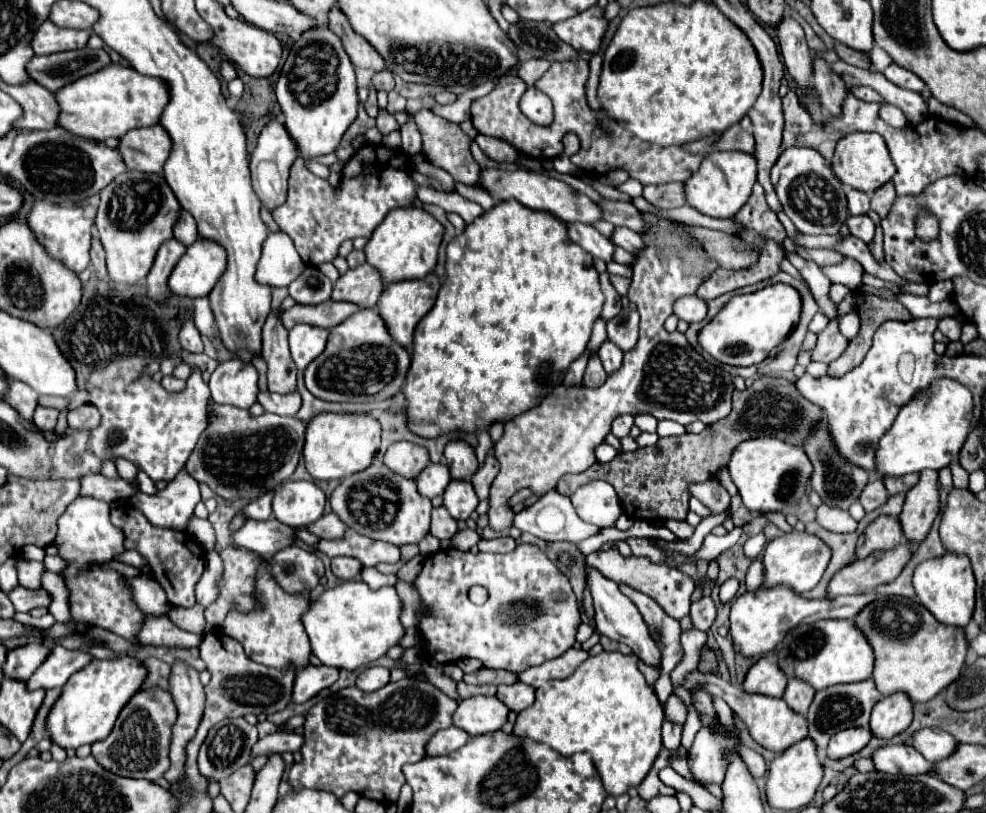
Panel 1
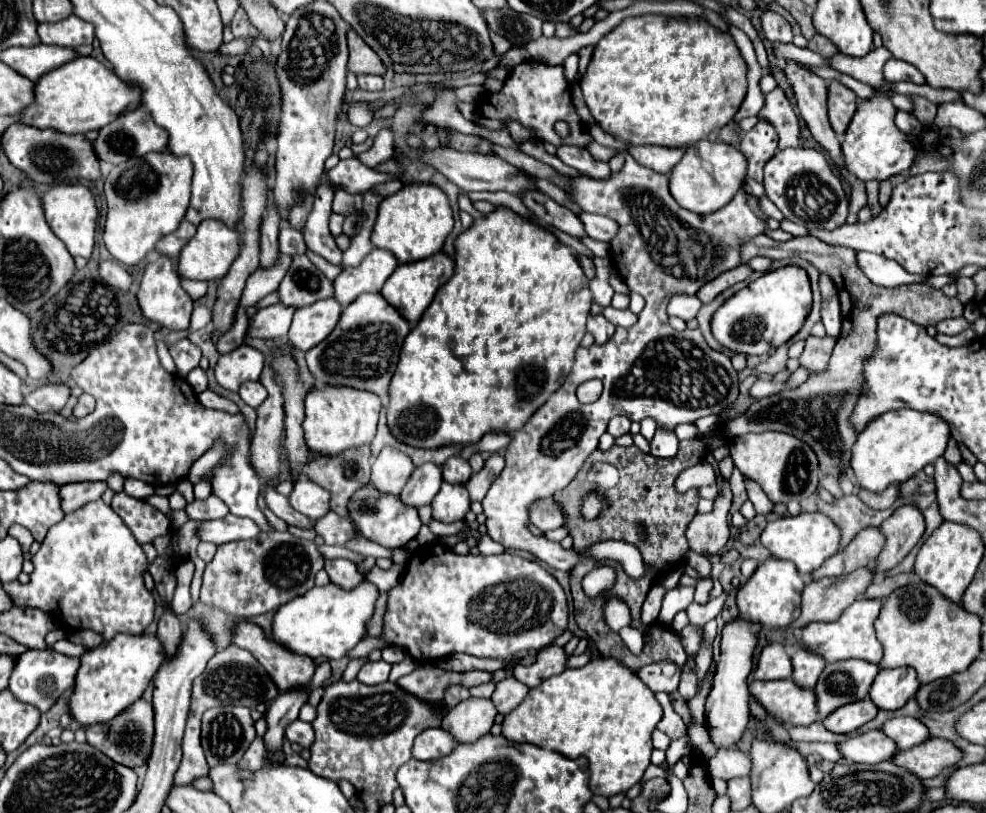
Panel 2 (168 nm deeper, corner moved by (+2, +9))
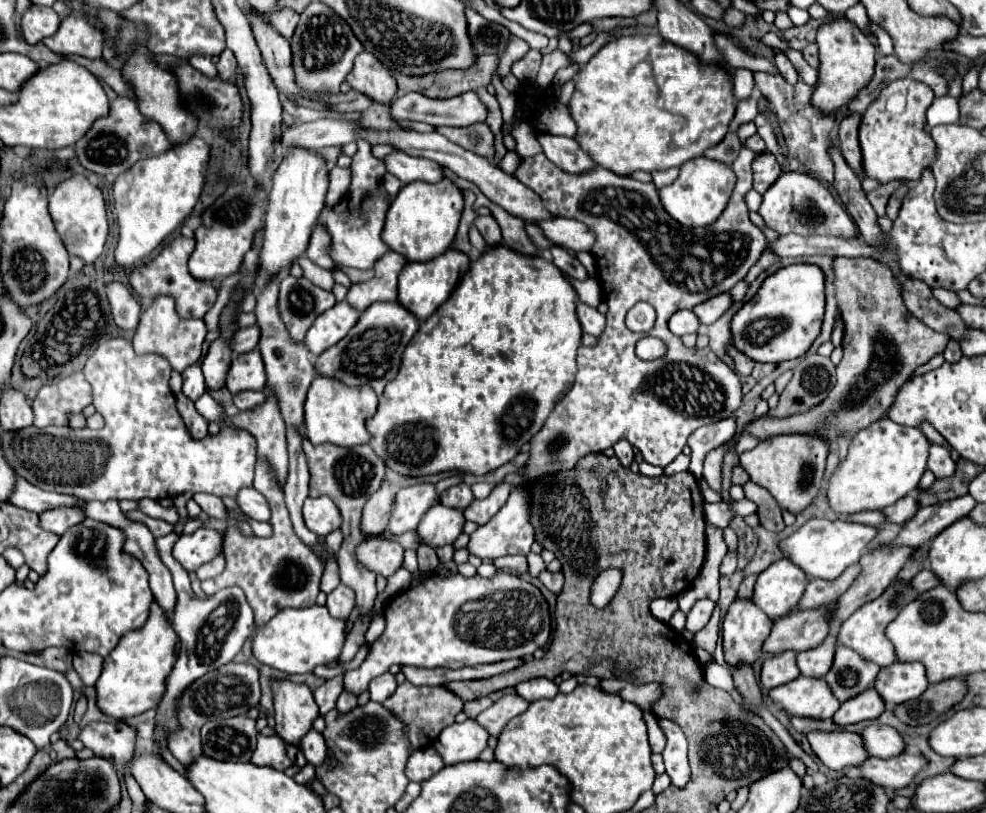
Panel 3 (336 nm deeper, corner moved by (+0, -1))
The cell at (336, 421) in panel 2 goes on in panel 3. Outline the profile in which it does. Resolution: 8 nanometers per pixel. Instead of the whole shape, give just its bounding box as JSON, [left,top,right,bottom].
[305,377,377,447]

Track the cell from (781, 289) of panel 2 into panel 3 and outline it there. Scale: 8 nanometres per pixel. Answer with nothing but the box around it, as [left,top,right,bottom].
[731,263,825,363]

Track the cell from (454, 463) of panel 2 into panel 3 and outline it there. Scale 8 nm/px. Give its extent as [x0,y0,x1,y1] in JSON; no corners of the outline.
[441,483,475,511]

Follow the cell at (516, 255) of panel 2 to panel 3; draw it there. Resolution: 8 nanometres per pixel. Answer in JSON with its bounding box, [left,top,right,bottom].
[365,245,583,477]

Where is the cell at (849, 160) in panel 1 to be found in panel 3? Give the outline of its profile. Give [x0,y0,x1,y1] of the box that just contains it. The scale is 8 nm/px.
[859,79,935,183]

